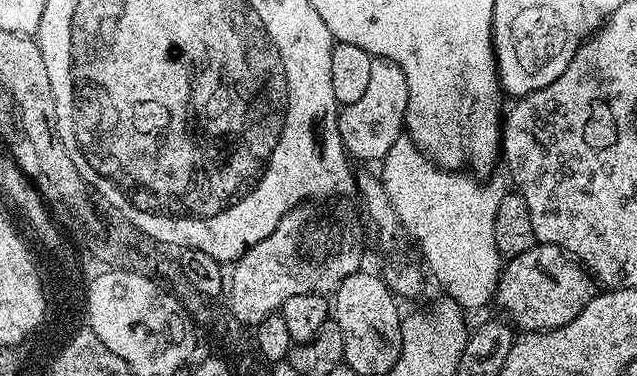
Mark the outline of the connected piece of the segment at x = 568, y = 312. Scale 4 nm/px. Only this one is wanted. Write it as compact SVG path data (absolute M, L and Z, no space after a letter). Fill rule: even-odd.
M537 244L530 252L514 256L503 263L495 301L505 310L507 321L517 331L553 330L570 324L594 293L594 279L575 258L557 246Z

